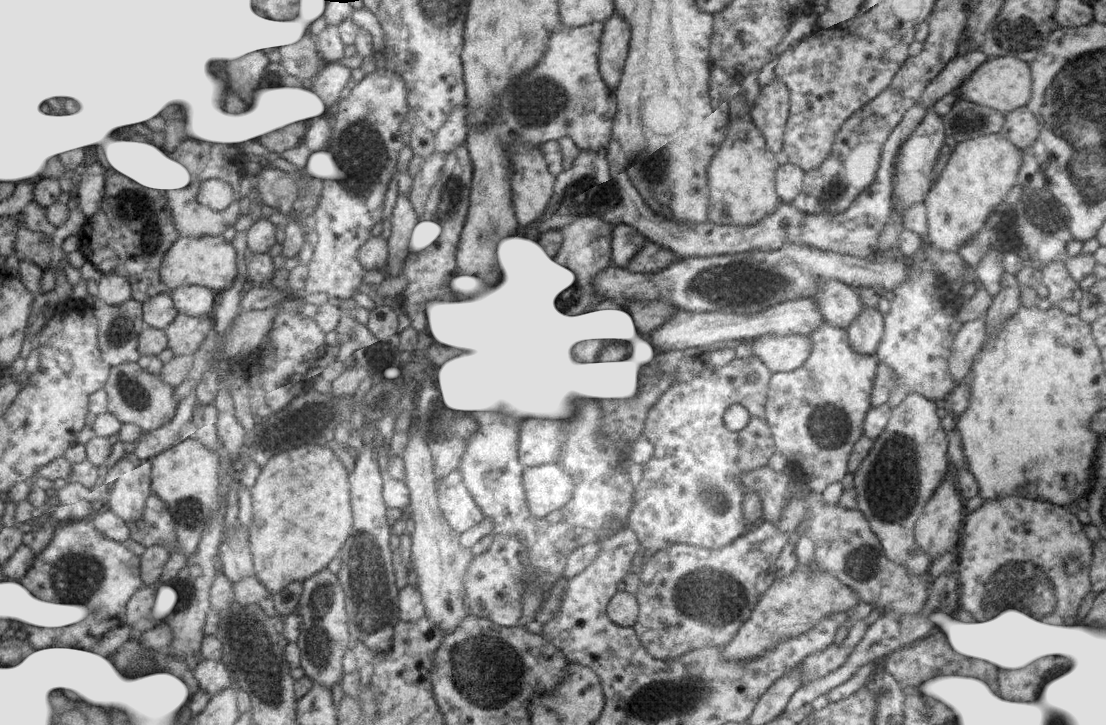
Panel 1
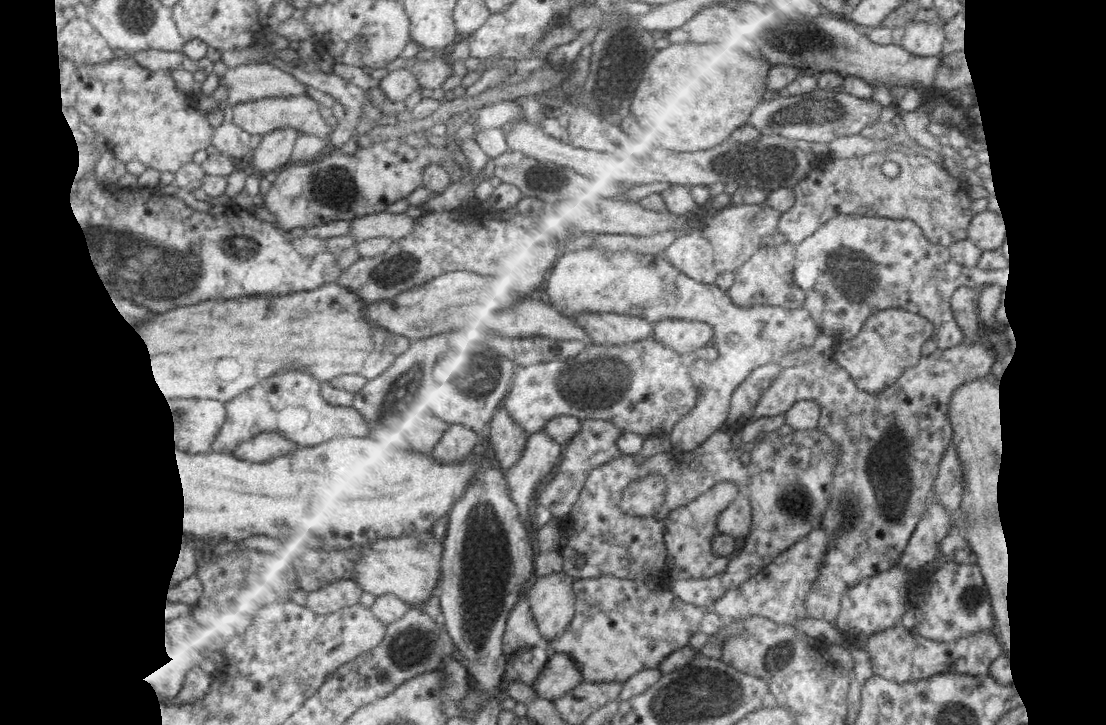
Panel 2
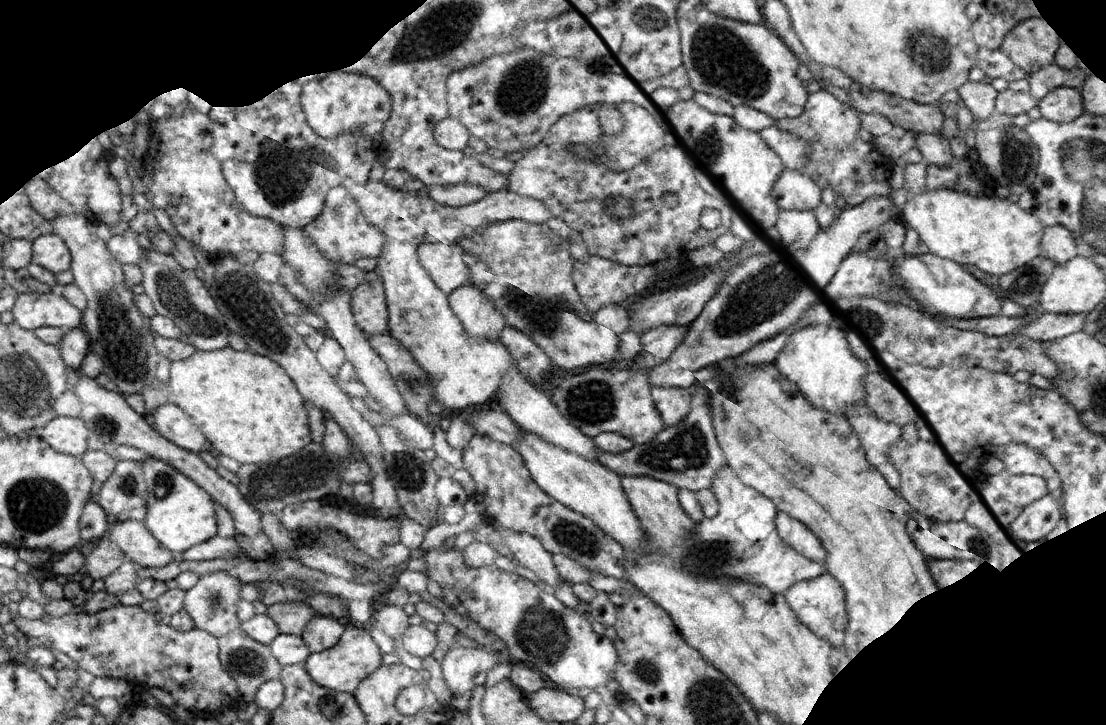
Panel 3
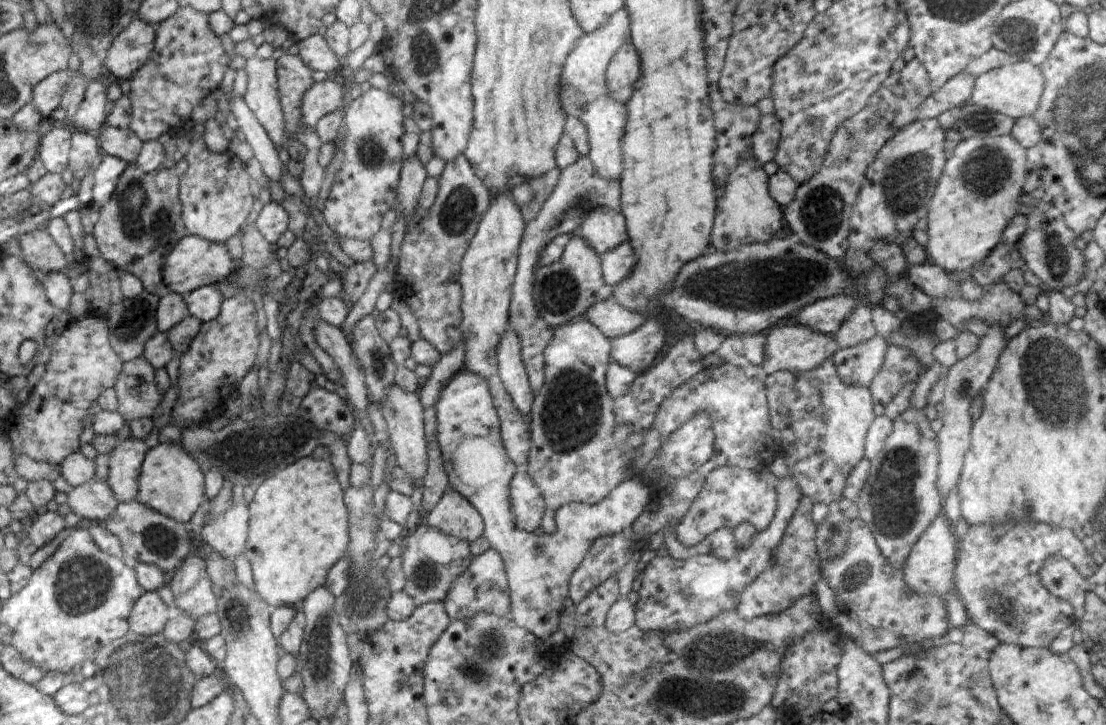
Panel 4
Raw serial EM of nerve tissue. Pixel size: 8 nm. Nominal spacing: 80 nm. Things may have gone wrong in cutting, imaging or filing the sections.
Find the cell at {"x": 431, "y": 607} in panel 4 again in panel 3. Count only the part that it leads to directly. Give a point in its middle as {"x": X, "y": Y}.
{"x": 179, "y": 161}

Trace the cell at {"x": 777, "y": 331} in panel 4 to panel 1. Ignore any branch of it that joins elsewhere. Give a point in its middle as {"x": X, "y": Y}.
{"x": 785, "y": 354}

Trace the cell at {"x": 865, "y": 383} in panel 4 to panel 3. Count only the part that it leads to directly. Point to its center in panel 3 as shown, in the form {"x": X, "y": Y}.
{"x": 792, "y": 188}

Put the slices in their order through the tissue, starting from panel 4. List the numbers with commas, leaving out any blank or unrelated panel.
4, 2, 3, 1

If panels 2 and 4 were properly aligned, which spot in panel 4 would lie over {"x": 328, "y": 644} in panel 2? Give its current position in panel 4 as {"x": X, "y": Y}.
{"x": 813, "y": 125}

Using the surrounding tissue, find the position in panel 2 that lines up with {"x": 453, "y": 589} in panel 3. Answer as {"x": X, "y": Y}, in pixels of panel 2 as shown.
{"x": 424, "y": 142}

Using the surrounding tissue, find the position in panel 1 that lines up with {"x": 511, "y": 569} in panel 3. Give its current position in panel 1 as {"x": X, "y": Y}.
{"x": 378, "y": 226}

